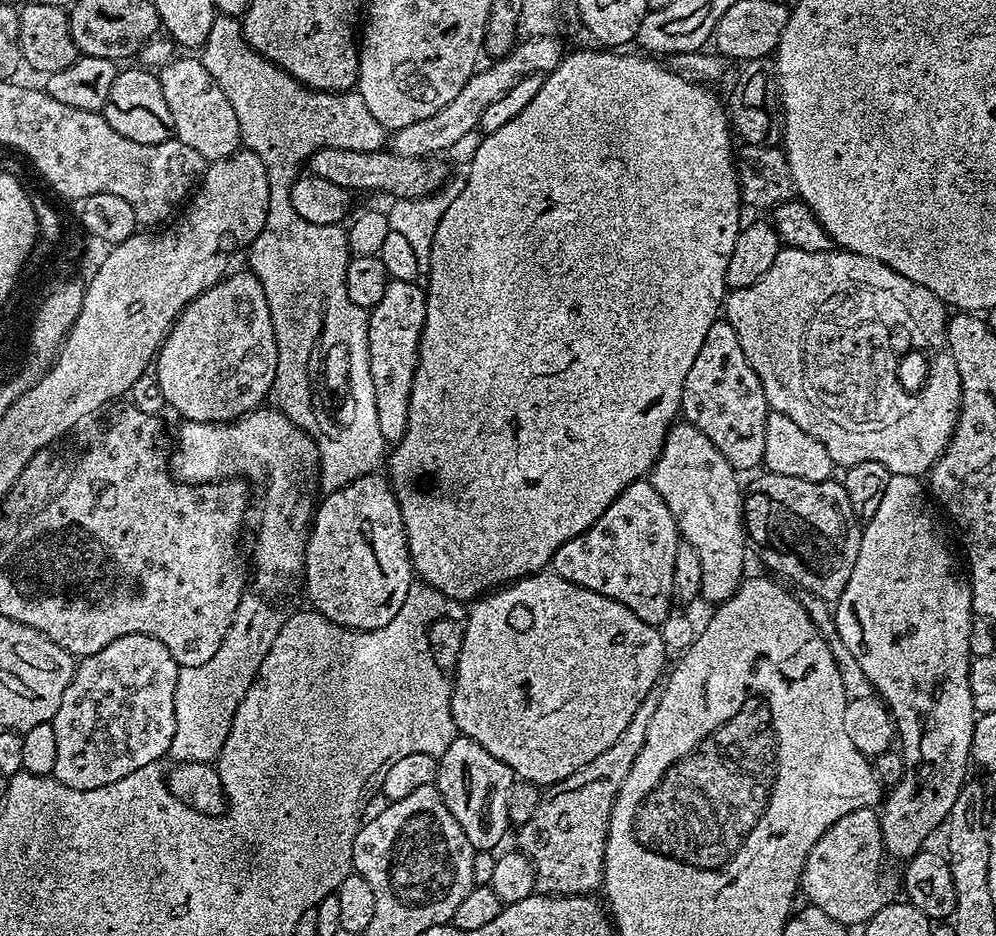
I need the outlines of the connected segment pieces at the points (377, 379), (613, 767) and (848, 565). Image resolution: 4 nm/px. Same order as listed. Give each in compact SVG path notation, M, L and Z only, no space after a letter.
M389 279L386 294L382 294L378 306L368 312L368 357L370 358L370 378L374 382L374 398L378 406L378 430L386 442L401 440L408 425L410 390L414 382L416 368L420 364L420 339L426 322L425 289L419 283L411 284L401 280Z
M659 695L648 696L642 706L638 706L638 714L634 714L630 726L622 730L622 738L618 738L610 750L602 750L594 762L582 766L582 770L545 791L530 822L519 825L515 847L531 860L536 871L536 886L541 893L586 896L603 885L612 807L618 798L618 790L622 790L622 784L646 742L646 732L650 730L650 720L654 718L659 702Z
M769 471L763 475L753 482L753 500L750 500L746 508L747 535L751 543L753 540L758 547L764 548L760 552L761 562L769 568L769 573L777 572L772 574L785 576L789 585L797 584L801 593L829 602L839 600L842 590L846 590L846 582L850 582L850 570L854 570L854 562L858 562L861 534L861 529L854 523L850 498L846 498L843 483L836 478L806 482L806 478L786 478L786 474Z

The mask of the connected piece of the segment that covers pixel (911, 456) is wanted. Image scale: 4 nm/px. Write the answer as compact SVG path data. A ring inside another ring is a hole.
M781 247L778 258L754 282L745 288L733 288L724 297L722 305L723 319L738 334L738 342L742 342L742 354L746 354L748 365L760 376L762 390L768 399L768 407L773 412L786 414L790 422L795 422L806 430L822 446L826 446L826 454L830 454L833 465L851 466L862 462L874 462L885 468L893 476L919 476L931 472L936 459L944 453L952 431L956 428L956 418L960 411L960 396L952 396L952 404L928 404L928 392L922 397L909 397L903 409L907 415L928 415L921 428L902 426L896 434L864 434L866 430L850 428L850 412L848 412L848 368L840 360L840 352L836 352L836 336L824 336L824 326L828 330L828 322L824 324L824 312L814 312L816 304L824 300L832 290L830 284L840 280L836 274L842 264L854 268L854 262L862 258L853 252L833 250L810 254L810 250L794 250Z

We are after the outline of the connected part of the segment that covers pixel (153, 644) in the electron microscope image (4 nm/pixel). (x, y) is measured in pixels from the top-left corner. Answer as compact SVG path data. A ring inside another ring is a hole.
M123 635L122 638L108 643L98 653L83 657L77 663L76 672L72 676L70 686L66 688L62 696L62 705L58 706L58 711L51 722L57 743L57 761L52 775L53 779L74 790L94 790L112 782L118 782L119 779L126 778L127 774L132 774L135 770L144 769L150 764L159 763L159 759L164 756L166 758L171 751L174 729L177 725L177 720L174 718L174 691L177 690L177 678L180 669L165 644L156 638L150 638L149 635Z

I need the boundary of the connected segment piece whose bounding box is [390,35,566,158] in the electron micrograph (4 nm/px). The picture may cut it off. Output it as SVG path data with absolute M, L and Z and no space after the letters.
M559 35L543 36L542 38L521 39L513 44L509 52L502 58L493 59L489 68L481 67L472 73L472 76L458 90L455 98L450 98L442 110L434 110L430 118L422 118L418 122L410 122L410 126L395 129L390 136L391 151L406 158L436 158L439 152L448 152L455 144L460 144L473 131L479 129L482 113L490 102L500 98L502 94L526 76L547 74L553 72L558 62L566 55L566 47L560 41Z

